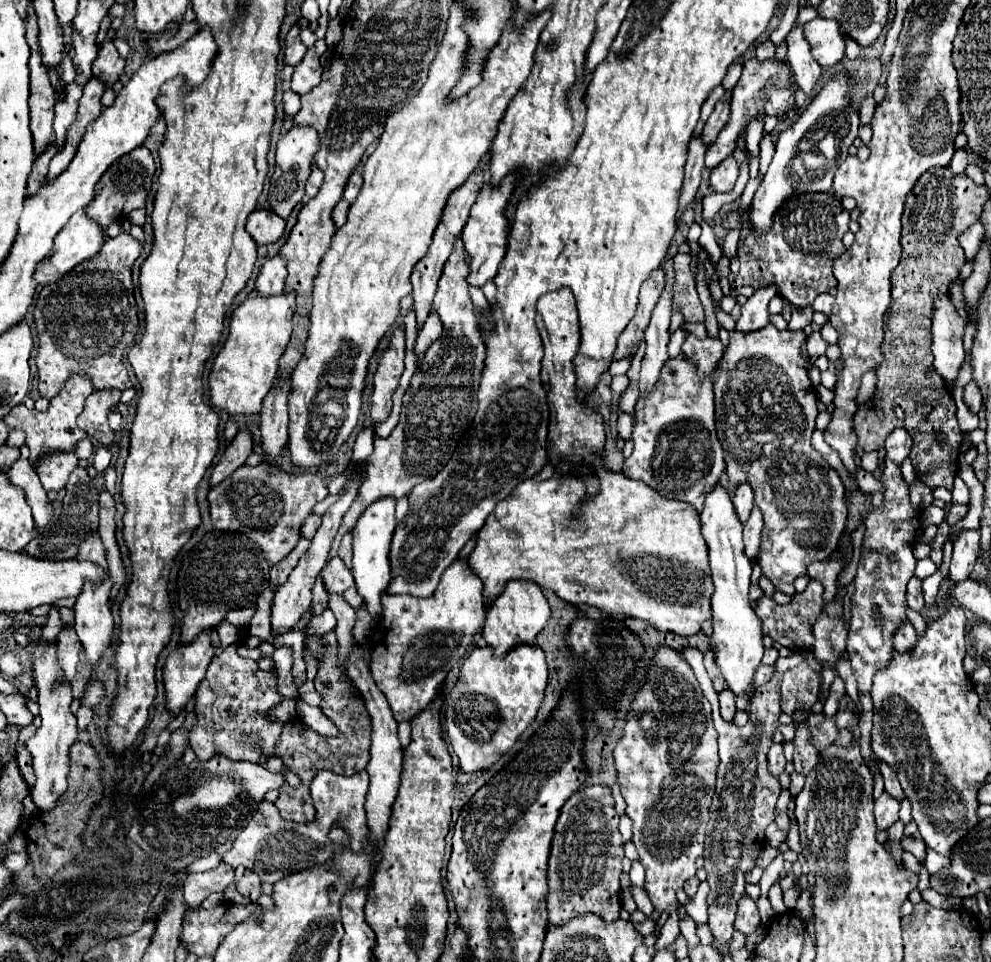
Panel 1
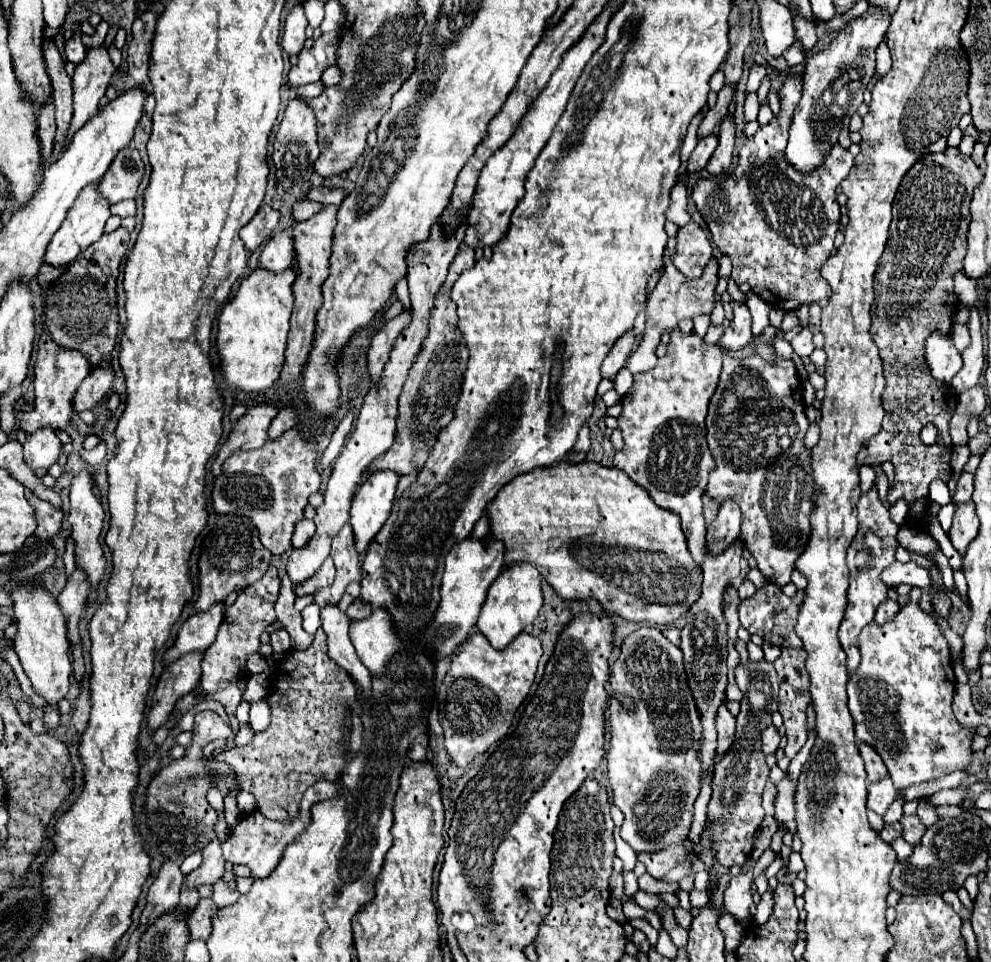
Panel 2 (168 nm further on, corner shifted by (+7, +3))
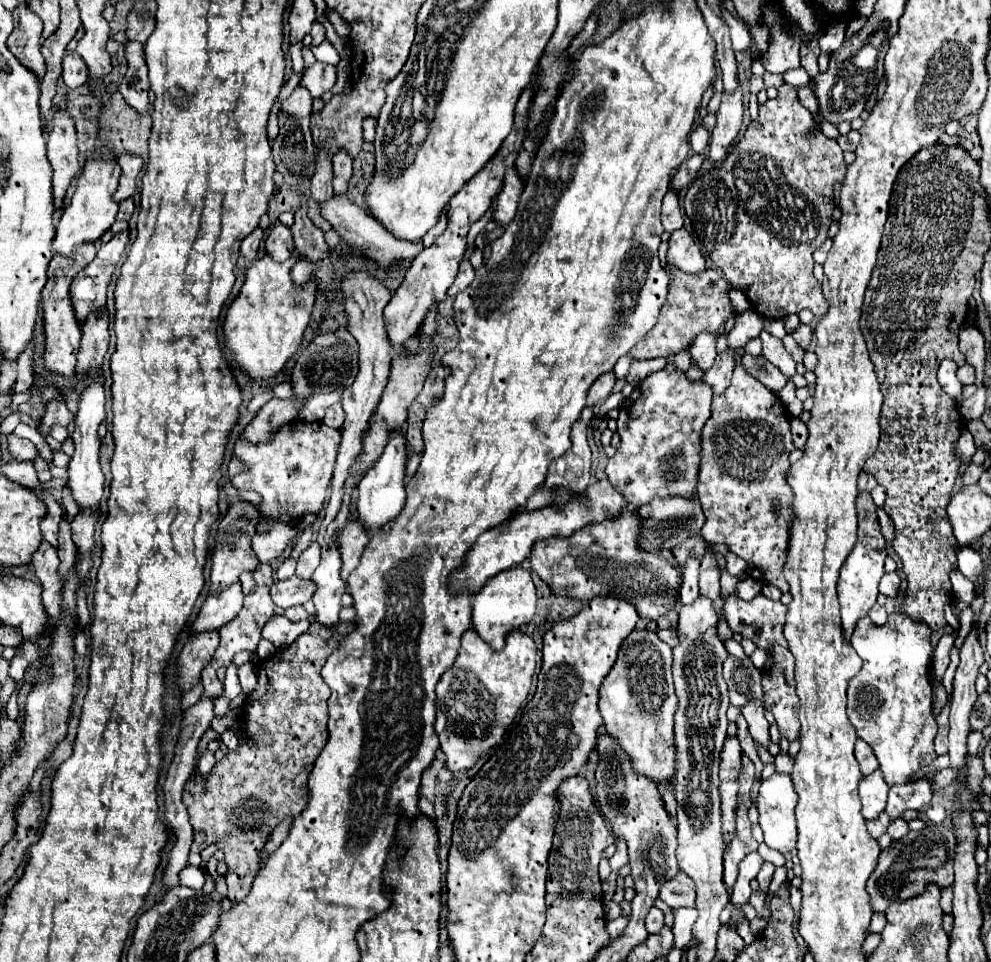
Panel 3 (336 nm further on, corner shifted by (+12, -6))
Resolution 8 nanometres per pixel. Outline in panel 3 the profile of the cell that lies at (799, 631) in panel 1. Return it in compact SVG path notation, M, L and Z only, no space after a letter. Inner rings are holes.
M756 594L750 602L740 600L738 596L730 596L724 602L724 616L732 632L742 634L762 650L770 650L774 644L788 646L782 634L786 612L788 606L774 602L764 594Z

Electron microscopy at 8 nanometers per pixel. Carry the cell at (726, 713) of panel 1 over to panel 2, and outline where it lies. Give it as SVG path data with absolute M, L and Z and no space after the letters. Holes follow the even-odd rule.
M721 705L717 713L717 733L719 733L717 755L723 757L729 751L731 743L735 741L735 717L727 711L725 705Z

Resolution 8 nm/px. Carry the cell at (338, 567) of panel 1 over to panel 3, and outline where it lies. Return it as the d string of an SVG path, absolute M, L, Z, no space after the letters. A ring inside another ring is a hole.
M292 576L288 580L278 580L270 588L270 596L280 608L290 608L290 606L300 606L312 598L316 592L316 584L312 580L302 580L298 576Z

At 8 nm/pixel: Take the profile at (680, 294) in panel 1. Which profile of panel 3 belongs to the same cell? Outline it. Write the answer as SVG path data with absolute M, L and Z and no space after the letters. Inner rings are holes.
M672 270L672 282L668 286L668 296L664 306L660 308L660 316L656 326L630 350L632 358L646 360L656 356L678 354L682 348L688 348L700 332L718 332L722 320L728 320L734 314L734 308L728 300L728 282L716 270L704 270L704 274L680 274L680 270Z

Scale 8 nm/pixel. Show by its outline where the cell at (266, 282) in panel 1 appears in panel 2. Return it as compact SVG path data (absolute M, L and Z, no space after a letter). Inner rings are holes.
M281 229L273 233L273 237L265 243L261 257L259 257L261 267L271 269L275 273L289 269L293 265L293 237L291 229Z

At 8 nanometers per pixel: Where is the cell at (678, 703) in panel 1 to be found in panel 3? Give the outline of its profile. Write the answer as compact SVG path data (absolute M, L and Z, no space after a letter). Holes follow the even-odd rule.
M634 630L622 642L618 660L600 686L600 714L606 734L628 754L636 774L650 778L662 788L676 780L674 714L678 710L678 698L670 670L672 660L672 648L664 644L656 632Z

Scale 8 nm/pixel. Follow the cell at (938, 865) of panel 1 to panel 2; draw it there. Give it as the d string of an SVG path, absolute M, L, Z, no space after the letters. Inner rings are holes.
M903 815L901 825L903 825L903 839L911 845L915 845L919 841L919 835L925 833L925 825L917 815Z

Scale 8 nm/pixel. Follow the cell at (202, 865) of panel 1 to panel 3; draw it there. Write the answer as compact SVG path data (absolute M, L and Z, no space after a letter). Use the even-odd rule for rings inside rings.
M186 866L180 872L180 884L192 888L192 890L200 890L204 886L204 874L198 866Z

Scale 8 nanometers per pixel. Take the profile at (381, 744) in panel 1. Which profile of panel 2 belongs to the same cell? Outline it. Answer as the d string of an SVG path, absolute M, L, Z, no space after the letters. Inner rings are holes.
M325 605L321 609L321 627L327 635L329 657L337 661L361 687L363 695L371 695L371 673L365 669L361 659L355 653L355 647L349 639L349 619L337 605Z

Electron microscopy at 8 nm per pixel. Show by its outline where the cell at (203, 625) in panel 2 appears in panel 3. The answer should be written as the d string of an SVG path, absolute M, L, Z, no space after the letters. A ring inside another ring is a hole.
M240 582L228 586L226 590L222 590L216 596L208 596L204 606L200 608L196 620L190 626L190 634L202 634L202 632L212 632L212 630L220 630L224 624L228 624L240 610L244 600L242 594L242 586Z

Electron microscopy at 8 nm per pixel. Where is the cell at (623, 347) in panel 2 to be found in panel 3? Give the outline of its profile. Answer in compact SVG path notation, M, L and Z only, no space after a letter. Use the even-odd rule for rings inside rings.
M614 370L602 374L602 376L594 382L594 386L590 388L590 394L588 394L588 406L596 406L600 400L608 398L610 392L612 392L612 388L614 388L614 384L616 384Z

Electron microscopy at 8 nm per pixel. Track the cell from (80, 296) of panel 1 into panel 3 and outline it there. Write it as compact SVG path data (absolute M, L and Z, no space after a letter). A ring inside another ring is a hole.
M118 232L108 244L102 244L90 264L86 264L70 284L70 300L78 324L86 322L86 316L94 310L106 308L106 290L112 274L120 264L128 244L128 232Z

